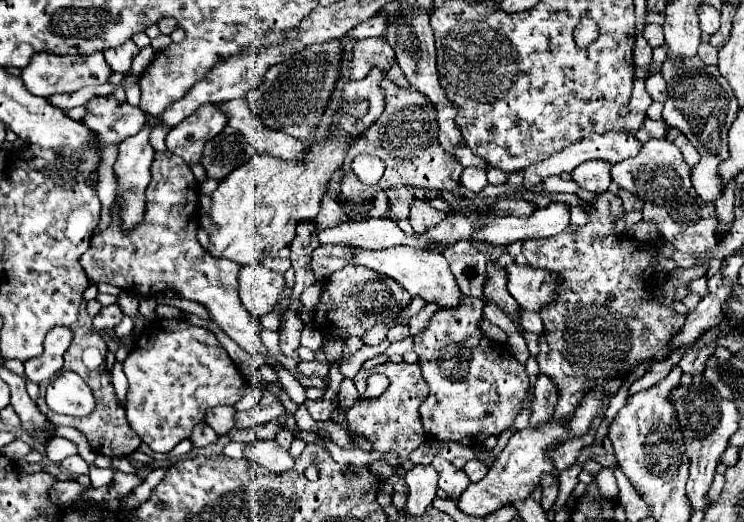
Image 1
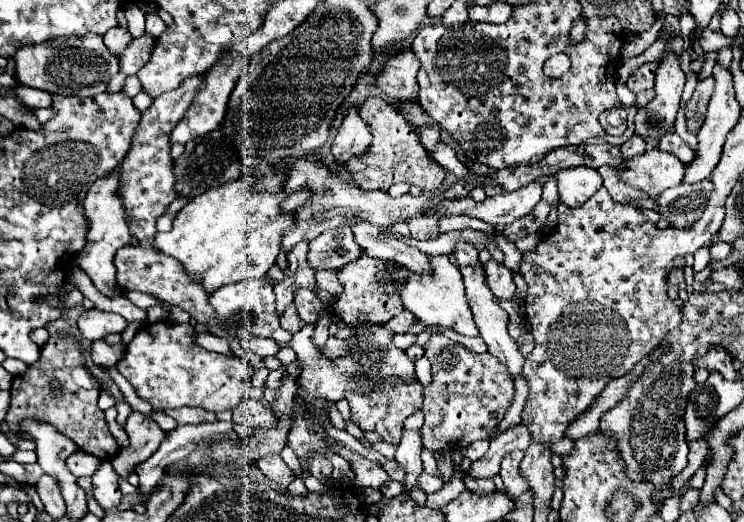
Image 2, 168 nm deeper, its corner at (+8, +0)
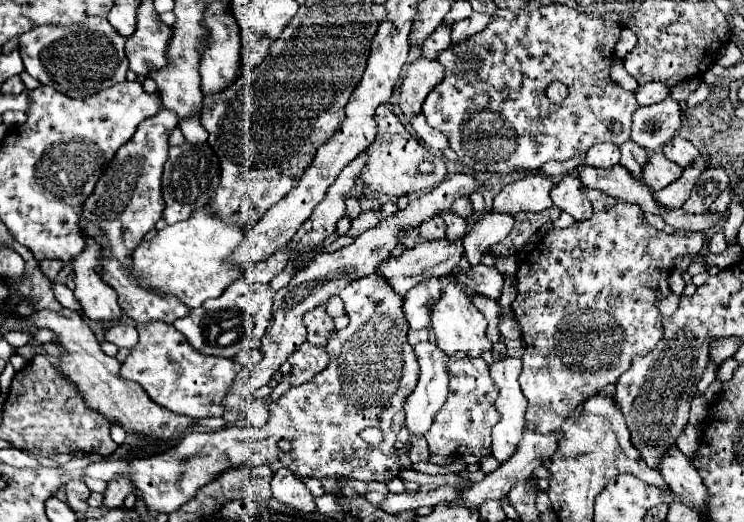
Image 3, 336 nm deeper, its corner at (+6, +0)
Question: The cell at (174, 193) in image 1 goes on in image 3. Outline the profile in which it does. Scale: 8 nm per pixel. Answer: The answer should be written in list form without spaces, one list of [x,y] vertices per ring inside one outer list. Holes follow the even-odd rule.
[[[162,107],[156,115],[148,117],[138,125],[134,137],[118,149],[118,155],[110,161],[110,167],[102,173],[94,195],[86,199],[86,233],[96,237],[106,237],[102,251],[100,273],[106,283],[110,283],[118,293],[118,303],[122,311],[136,323],[164,321],[172,323],[178,317],[190,315],[190,307],[184,305],[176,295],[158,295],[148,287],[140,287],[140,279],[132,275],[132,253],[134,247],[144,239],[144,235],[154,229],[162,219],[164,197],[162,197],[162,169],[168,159],[168,137],[176,129],[178,115]]]

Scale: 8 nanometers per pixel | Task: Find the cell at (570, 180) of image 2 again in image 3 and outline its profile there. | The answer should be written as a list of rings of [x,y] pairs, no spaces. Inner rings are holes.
[[[564,175],[564,179],[550,191],[550,197],[558,209],[570,213],[574,219],[590,219],[592,205],[586,197],[584,185],[578,179],[578,175]]]

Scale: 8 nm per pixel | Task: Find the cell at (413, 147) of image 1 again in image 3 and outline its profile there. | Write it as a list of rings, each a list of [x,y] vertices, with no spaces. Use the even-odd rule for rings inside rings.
[[[380,105],[376,109],[374,121],[378,123],[378,133],[376,133],[374,143],[368,147],[368,163],[360,175],[360,179],[372,193],[386,195],[386,197],[400,197],[400,195],[432,189],[445,180],[447,167],[443,157],[433,158],[434,166],[438,167],[432,173],[418,171],[420,161],[424,161],[424,157],[422,157],[424,147],[408,133],[408,129],[400,123],[400,119],[390,111],[388,105]]]

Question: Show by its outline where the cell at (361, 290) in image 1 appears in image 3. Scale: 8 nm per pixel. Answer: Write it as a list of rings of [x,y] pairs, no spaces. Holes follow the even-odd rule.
[[[440,239],[440,241],[424,241],[424,243],[418,243],[414,245],[412,249],[406,249],[402,255],[398,257],[388,257],[384,259],[380,265],[378,265],[378,275],[390,285],[394,287],[394,293],[398,293],[400,297],[404,297],[414,285],[418,285],[422,279],[426,277],[440,277],[440,275],[446,275],[446,273],[452,273],[456,263],[460,261],[462,257],[462,241],[454,241],[454,243],[448,243],[446,239]]]

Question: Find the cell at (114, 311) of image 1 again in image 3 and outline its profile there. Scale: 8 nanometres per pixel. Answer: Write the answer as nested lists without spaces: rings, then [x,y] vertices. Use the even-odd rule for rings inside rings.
[[[118,323],[118,325],[112,325],[104,331],[104,339],[118,345],[118,347],[128,347],[132,349],[138,341],[138,333],[136,333],[136,327],[134,325],[124,325],[124,323]]]

